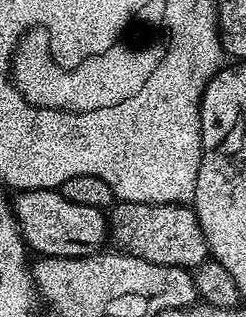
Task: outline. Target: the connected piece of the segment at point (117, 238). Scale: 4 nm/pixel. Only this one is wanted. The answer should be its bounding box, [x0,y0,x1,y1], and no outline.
[108,201,210,267]

